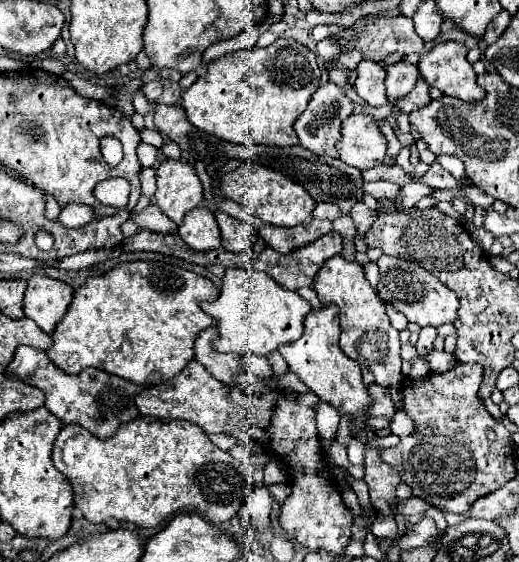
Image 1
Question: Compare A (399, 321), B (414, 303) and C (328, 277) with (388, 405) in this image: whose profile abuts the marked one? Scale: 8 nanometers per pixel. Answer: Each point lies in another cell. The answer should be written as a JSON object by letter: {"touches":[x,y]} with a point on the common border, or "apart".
{"A":"apart","B":"apart","C":{"touches":[382,385]}}

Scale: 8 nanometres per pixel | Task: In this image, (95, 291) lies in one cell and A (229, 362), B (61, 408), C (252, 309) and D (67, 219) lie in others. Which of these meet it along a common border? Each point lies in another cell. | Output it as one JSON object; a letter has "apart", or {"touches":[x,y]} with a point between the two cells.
{"A":{"touches":[196,338]},"B":{"touches":[94,367]},"C":{"touches":[206,312]},"D":"apart"}

